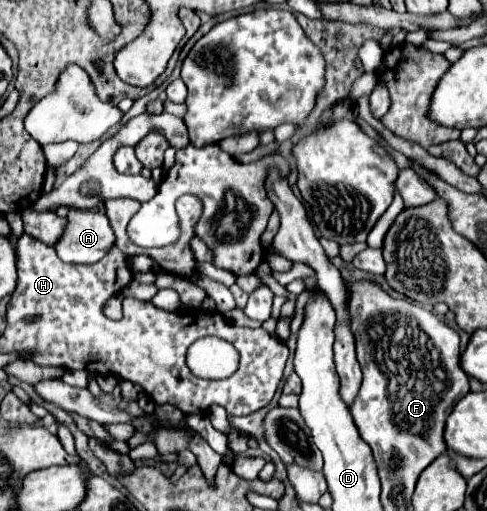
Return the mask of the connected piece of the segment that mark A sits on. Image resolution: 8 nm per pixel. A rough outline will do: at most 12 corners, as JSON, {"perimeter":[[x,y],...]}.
{"perimeter":[[70,209],[54,245],[68,263],[96,263],[116,237],[108,217]]}

